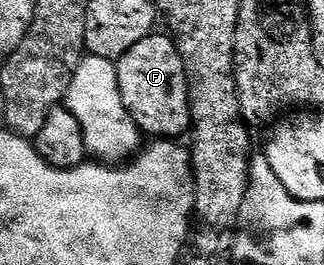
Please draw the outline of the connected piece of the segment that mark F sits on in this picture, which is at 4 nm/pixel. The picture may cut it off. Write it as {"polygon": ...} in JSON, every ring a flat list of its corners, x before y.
{"polygon":[[165,32,148,34,139,40,139,44,135,44,135,48,131,48,131,52,116,59,116,64,123,108,127,108,142,135,153,140,180,139,180,134,190,129,193,117,189,111,190,80,185,73,185,61,177,51,176,41]]}

